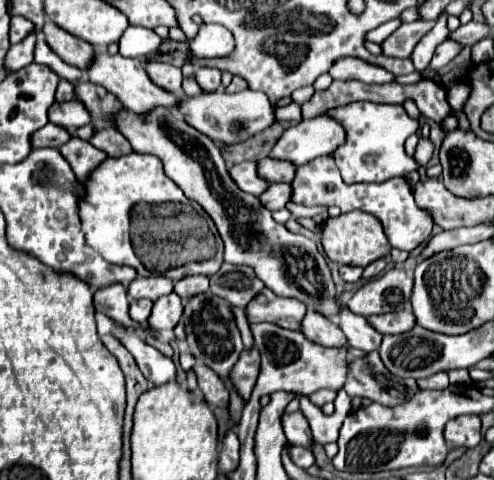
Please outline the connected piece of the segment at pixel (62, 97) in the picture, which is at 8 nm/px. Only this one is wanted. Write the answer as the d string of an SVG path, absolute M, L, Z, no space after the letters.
M60 79L56 89L56 101L70 101L74 97L74 85L66 79Z

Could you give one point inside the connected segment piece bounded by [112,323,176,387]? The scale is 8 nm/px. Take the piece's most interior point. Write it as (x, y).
(157, 368)

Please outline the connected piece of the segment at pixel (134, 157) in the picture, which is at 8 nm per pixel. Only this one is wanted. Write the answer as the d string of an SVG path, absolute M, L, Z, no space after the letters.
M130 153L122 155L118 159L108 157L90 173L86 179L86 195L78 201L78 215L82 221L82 233L86 245L94 247L108 263L114 265L128 265L138 271L138 275L148 275L150 271L144 271L144 267L138 265L138 257L130 245L128 239L128 223L130 223L130 209L136 203L166 203L166 201L178 201L188 203L182 189L170 181L162 169L162 161L154 155L142 155L142 153Z

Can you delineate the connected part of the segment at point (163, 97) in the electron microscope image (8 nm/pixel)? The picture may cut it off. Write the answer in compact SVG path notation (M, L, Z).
M94 53L88 69L86 69L88 81L94 81L94 85L102 85L106 91L114 93L122 105L132 113L148 113L148 109L154 109L158 105L164 105L168 109L176 107L178 97L172 93L166 93L158 85L154 85L144 69L142 59L126 59L120 53L108 55L108 53Z

